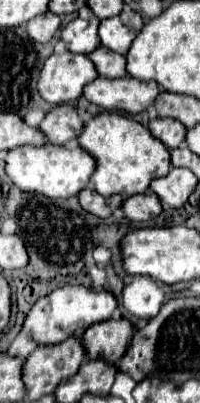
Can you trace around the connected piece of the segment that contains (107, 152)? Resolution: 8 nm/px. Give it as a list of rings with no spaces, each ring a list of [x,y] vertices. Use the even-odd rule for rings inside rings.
[[[101,113],[87,121],[79,135],[79,145],[97,159],[97,169],[91,177],[91,183],[95,191],[105,197],[131,197],[137,193],[145,193],[153,179],[165,177],[165,173],[171,171],[169,149],[159,139],[153,139],[147,127],[119,113]]]

